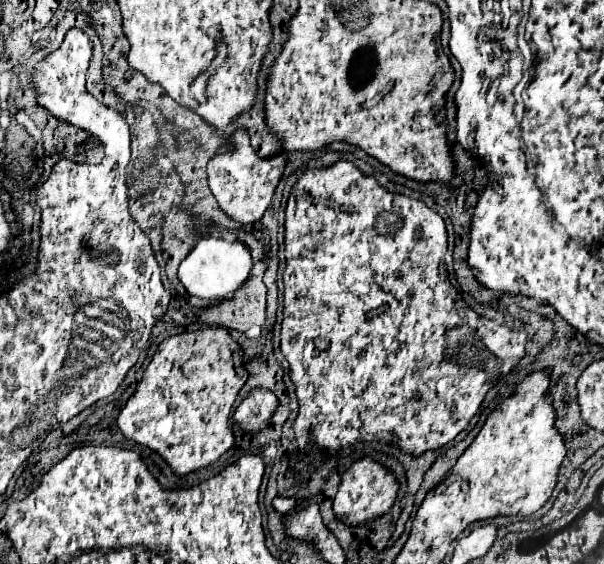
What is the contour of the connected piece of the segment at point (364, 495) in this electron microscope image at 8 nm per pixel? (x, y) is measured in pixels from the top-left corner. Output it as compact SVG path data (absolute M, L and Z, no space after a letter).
M363 458L353 464L353 478L349 478L349 470L343 474L341 486L333 500L333 512L335 512L337 520L345 522L347 526L363 526L369 520L377 520L383 514L387 514L397 500L397 494L399 494L399 482L397 482L395 474L387 472L375 460Z

